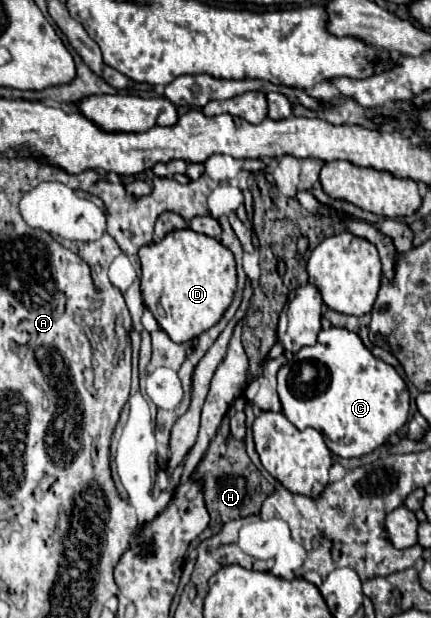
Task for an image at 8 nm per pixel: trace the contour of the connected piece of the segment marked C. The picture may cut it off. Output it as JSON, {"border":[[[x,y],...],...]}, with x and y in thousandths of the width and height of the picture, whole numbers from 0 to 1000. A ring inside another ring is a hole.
{"border":[[[763,529],[749,532],[726,561],[694,565],[643,604],[643,639],[657,659],[657,672],[694,694],[726,691],[749,701],[754,717],[773,736],[787,739],[838,739],[884,723],[903,704],[926,697],[949,672],[949,633],[916,594],[865,578],[842,558],[828,539],[810,532]]]}

